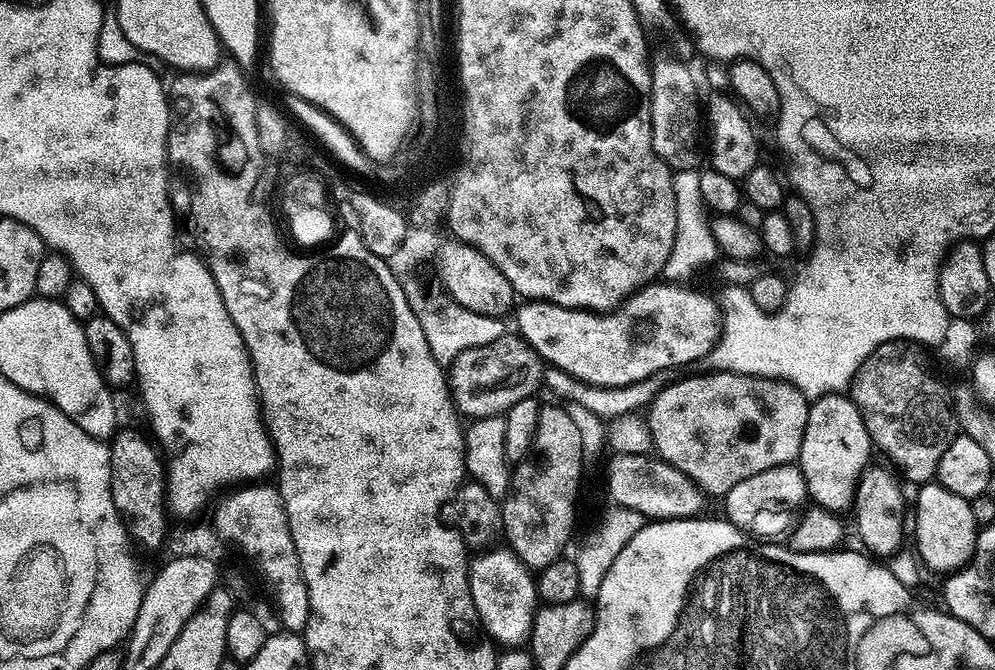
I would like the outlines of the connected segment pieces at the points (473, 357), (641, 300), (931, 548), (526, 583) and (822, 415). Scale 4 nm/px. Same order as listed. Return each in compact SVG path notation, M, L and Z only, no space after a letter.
M505 334L492 344L462 350L462 354L452 359L446 375L457 413L464 418L481 420L508 412L514 402L533 395L535 388L541 387L544 370L540 355L526 341L519 335Z
M653 282L647 288L641 288L632 293L618 309L619 315L652 316L652 337L645 344L636 344L632 352L640 356L633 362L631 379L640 380L646 376L662 371L663 368L679 369L679 364L688 364L691 360L703 361L708 353L715 348L720 340L720 306L715 299L703 296L700 292L691 292L688 286L676 282Z
M935 482L919 485L917 492L920 493L914 501L918 518L914 548L923 567L933 568L936 572L944 572L943 574L951 574L963 568L974 554L978 535L971 503L966 498L958 498L958 494L950 494L950 490Z
M494 547L477 551L469 559L470 594L474 598L474 606L477 614L480 615L480 622L485 633L497 645L520 646L532 634L532 623L538 607L536 581L533 573L513 554L511 548Z
M832 390L827 396L815 397L809 403L798 467L804 475L809 497L819 507L840 514L847 504L849 507L853 503L856 481L869 467L868 455L871 452L874 452L872 439L851 395Z

